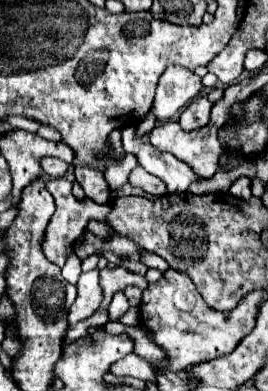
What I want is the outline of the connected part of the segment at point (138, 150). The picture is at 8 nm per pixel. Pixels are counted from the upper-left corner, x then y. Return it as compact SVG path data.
M124 126L122 128L122 146L124 146L126 152L132 152L138 158L138 164L144 166L146 172L164 180L166 186L168 186L168 192L172 192L172 194L174 192L186 192L190 182L200 180L188 168L188 164L178 160L176 156L166 154L166 152L158 152L152 144L144 144L136 136L134 126Z

